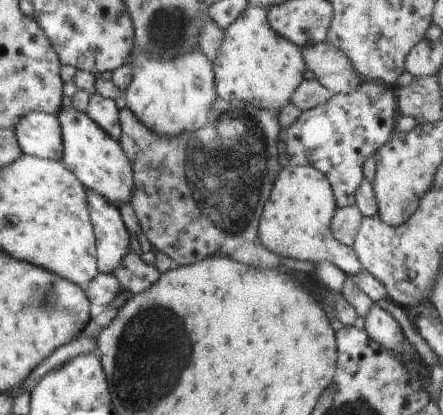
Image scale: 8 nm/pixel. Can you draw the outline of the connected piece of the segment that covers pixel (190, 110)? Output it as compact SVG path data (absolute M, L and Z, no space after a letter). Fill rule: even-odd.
M133 49L129 55L131 83L125 91L126 108L157 135L173 137L183 131L201 130L207 124L207 115L217 99L212 62L200 50L175 59L157 61L149 53Z

